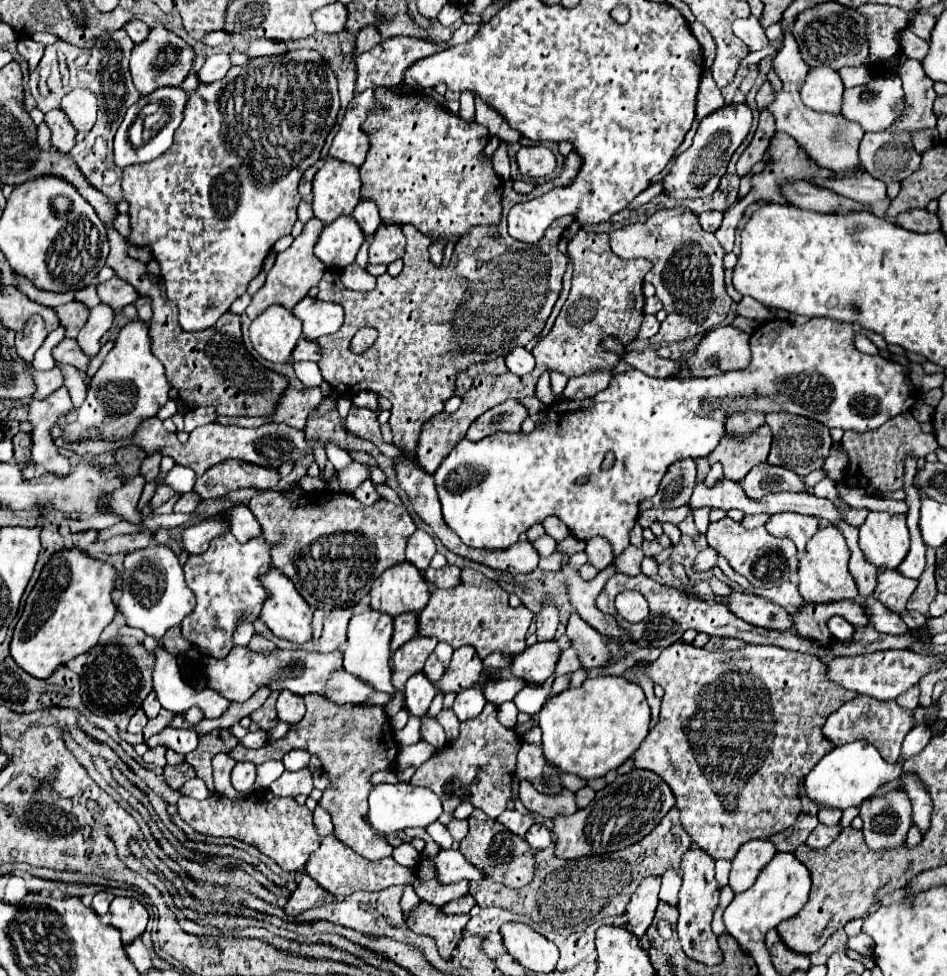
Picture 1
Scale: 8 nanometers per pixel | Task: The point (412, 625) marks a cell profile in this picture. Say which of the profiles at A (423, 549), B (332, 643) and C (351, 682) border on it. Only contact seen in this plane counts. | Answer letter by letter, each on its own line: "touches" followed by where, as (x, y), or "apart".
A: apart
B: apart
C: apart

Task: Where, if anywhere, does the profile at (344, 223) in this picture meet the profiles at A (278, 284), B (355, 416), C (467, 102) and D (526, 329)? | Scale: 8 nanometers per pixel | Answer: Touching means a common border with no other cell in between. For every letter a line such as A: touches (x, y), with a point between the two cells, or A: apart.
A: touches (314, 249)
B: apart
C: apart
D: touches (333, 268)

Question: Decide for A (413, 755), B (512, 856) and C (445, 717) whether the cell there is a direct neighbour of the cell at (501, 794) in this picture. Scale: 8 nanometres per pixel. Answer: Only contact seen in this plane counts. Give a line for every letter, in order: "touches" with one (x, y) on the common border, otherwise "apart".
A: touches (428, 759)
B: touches (485, 813)
C: touches (457, 735)

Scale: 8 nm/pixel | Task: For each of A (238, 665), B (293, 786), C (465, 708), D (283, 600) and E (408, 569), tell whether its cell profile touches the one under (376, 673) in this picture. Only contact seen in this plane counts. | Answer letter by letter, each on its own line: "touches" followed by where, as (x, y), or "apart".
A: touches (343, 659)
B: apart
C: apart
D: apart
E: touches (383, 612)

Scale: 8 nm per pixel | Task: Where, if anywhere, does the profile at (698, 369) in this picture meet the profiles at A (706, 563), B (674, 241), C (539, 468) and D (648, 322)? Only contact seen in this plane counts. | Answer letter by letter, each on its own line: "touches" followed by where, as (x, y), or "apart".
A: apart
B: touches (710, 328)
C: touches (732, 370)
D: apart

